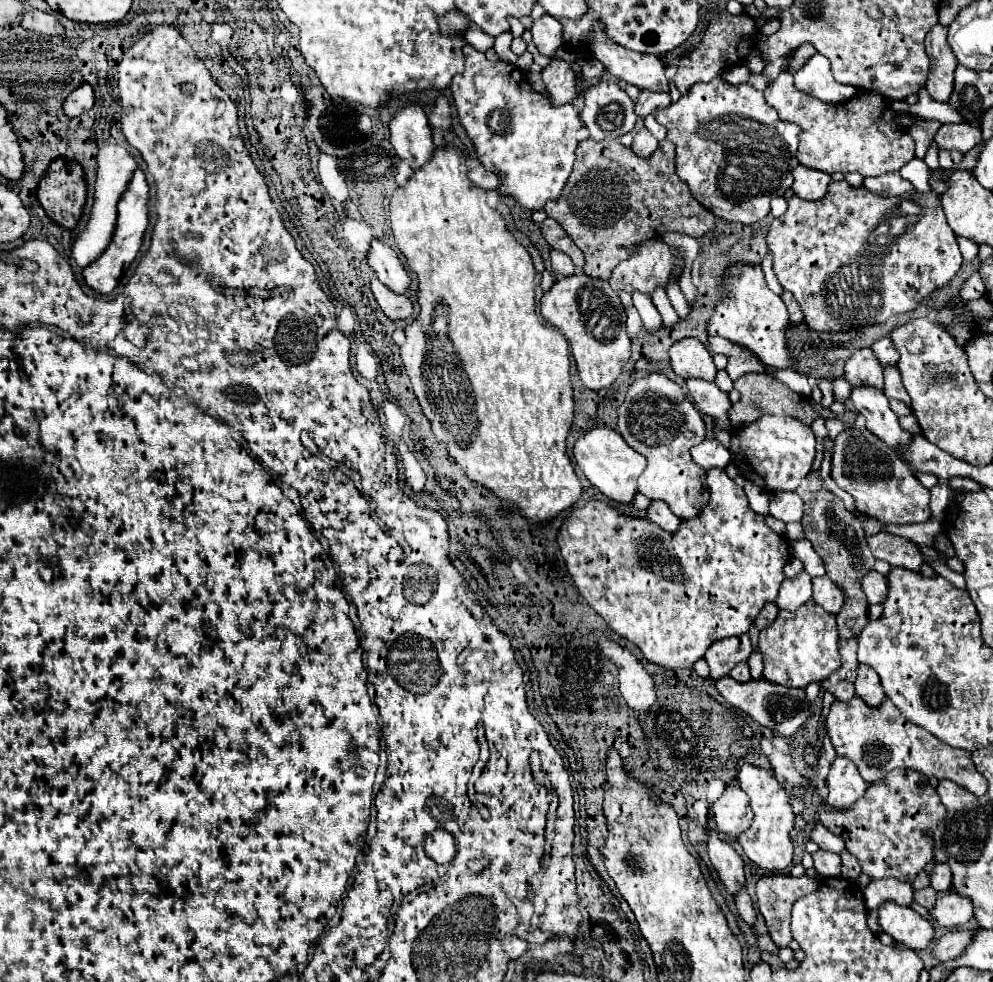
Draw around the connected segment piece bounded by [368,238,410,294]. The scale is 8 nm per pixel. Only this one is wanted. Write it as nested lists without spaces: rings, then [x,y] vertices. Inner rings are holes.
[[[374,238],[370,242],[368,264],[376,272],[376,276],[382,284],[392,288],[394,292],[406,294],[406,290],[410,286],[410,274],[400,264],[396,252],[388,244],[382,244],[378,238]]]

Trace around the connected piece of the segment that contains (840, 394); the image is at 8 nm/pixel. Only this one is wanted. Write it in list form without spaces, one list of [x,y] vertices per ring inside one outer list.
[[[842,376],[836,378],[836,380],[834,380],[834,398],[836,398],[838,402],[844,402],[848,396],[850,396],[848,382],[846,382]]]

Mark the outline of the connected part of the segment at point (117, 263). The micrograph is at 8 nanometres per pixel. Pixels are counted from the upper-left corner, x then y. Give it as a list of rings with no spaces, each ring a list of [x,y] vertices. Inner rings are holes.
[[[136,168],[132,172],[132,178],[130,178],[124,194],[120,196],[120,202],[118,202],[118,218],[116,218],[116,230],[112,234],[112,242],[108,244],[106,252],[102,252],[102,256],[98,256],[92,264],[88,264],[82,270],[82,276],[84,276],[86,284],[94,292],[110,294],[118,286],[120,276],[132,264],[132,260],[136,258],[136,254],[140,250],[146,226],[148,226],[148,184],[146,184],[144,172]]]

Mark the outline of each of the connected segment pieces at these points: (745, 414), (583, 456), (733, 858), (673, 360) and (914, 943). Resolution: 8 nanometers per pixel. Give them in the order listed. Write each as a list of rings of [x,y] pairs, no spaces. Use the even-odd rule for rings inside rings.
[[[768,372],[762,374],[744,374],[734,382],[734,388],[740,392],[740,402],[730,408],[730,420],[736,428],[746,426],[754,420],[758,420],[764,414],[786,414],[786,416],[798,416],[798,420],[804,420],[804,424],[812,424],[812,420],[818,416],[818,412],[810,406],[810,402],[790,390],[786,384],[778,382]]]
[[[606,426],[592,428],[584,436],[580,436],[574,444],[574,458],[584,476],[610,500],[620,504],[630,504],[636,494],[636,480],[646,468],[646,458],[632,450],[624,438]]]
[[[708,830],[708,854],[710,862],[730,896],[736,896],[744,888],[744,862],[728,842],[718,838],[718,832]]]
[[[684,338],[672,344],[668,356],[672,370],[684,380],[700,378],[712,382],[716,378],[716,366],[712,362],[712,354],[696,338]]]
[[[884,902],[880,908],[880,928],[896,942],[910,950],[924,950],[934,938],[934,926],[930,920],[916,914],[912,908]]]

